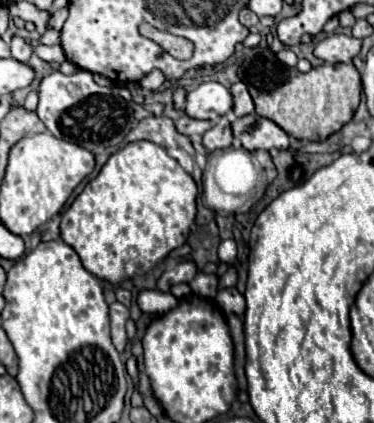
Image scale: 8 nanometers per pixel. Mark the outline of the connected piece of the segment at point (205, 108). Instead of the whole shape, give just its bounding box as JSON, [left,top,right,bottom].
[185,82,233,120]

